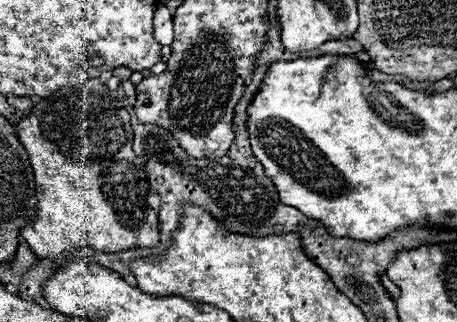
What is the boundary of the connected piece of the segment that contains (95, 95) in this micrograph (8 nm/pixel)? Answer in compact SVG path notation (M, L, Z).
M91 78L83 84L61 88L53 96L35 102L33 110L27 116L23 116L23 120L19 120L15 130L17 130L17 136L19 136L21 144L25 146L27 154L29 154L29 162L31 162L33 176L35 176L35 188L37 188L37 218L35 218L33 224L29 224L21 230L21 236L25 238L25 242L31 246L31 250L39 258L57 258L61 252L77 250L81 246L91 246L91 248L103 250L103 252L119 252L119 250L127 250L127 248L133 248L133 246L147 246L147 248L159 246L157 212L147 204L147 192L149 192L147 172L145 172L143 160L139 160L139 156L135 156L135 152L131 148L133 146L133 128L131 128L129 112L125 110L125 106L117 100L117 96L111 94L111 90L99 78Z

